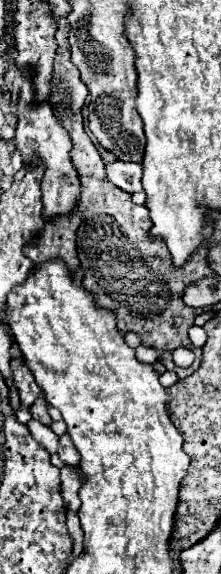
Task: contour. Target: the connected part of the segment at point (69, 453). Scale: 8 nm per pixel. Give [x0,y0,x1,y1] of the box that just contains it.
[58,434,80,466]

